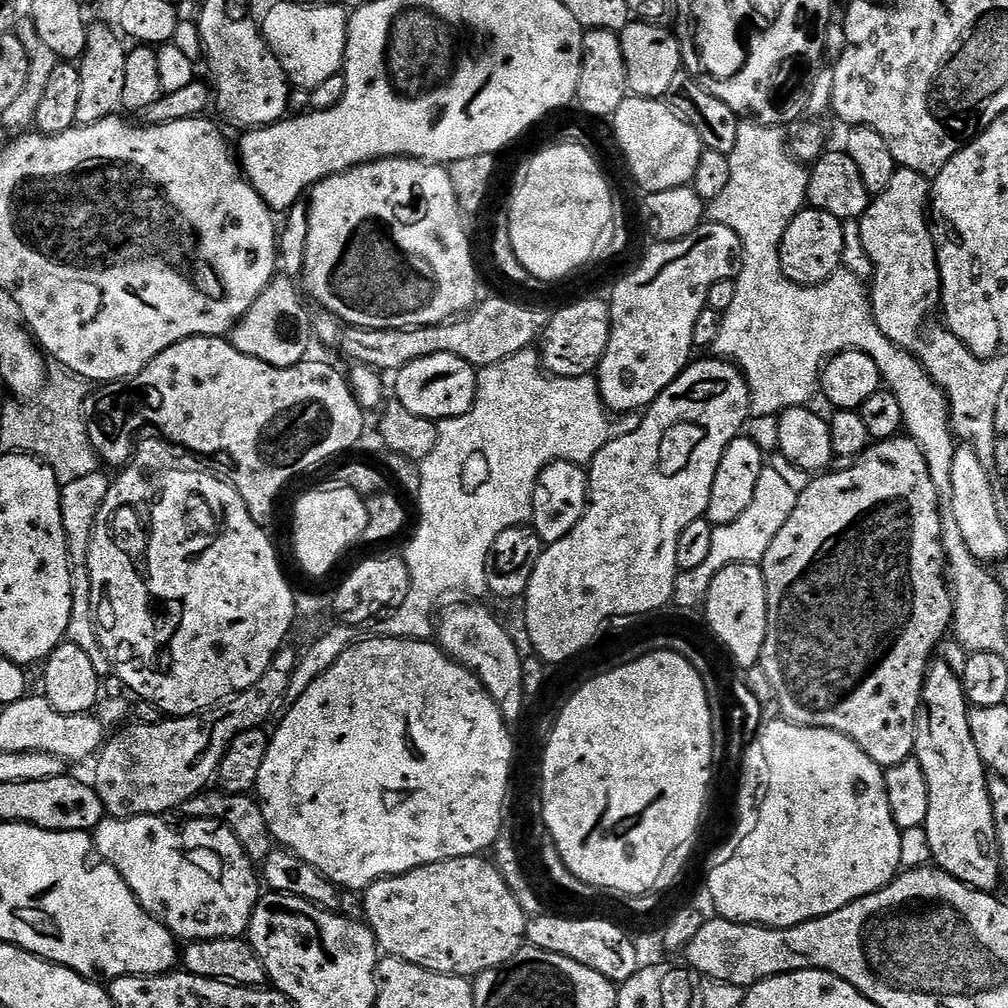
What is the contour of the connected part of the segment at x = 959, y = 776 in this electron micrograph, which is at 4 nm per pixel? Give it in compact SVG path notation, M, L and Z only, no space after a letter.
M933 659L928 665L928 673L922 686L920 713L916 715L914 759L922 766L922 774L926 774L926 786L930 786L930 811L926 813L923 828L930 838L932 859L939 867L963 884L975 888L977 892L995 893L996 887L1002 883L1000 847L994 830L994 810L990 810L989 773L978 754L978 746L974 746L974 734L970 734L969 707L957 672L950 670L944 659Z

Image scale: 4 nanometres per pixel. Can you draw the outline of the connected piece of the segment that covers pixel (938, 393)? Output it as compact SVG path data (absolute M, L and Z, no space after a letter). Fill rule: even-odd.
M740 123L738 142L734 142L734 150L728 156L730 182L722 189L722 194L718 194L718 198L707 201L706 204L707 219L713 224L730 226L730 230L738 234L738 242L742 242L740 271L735 277L734 302L730 310L722 314L722 330L718 330L718 338L712 343L711 351L719 359L732 361L746 378L748 394L752 398L750 412L755 417L749 419L746 435L765 454L775 453L778 449L776 417L790 408L803 408L813 403L812 399L818 396L820 373L832 357L839 352L861 352L874 358L883 387L898 398L898 406L902 406L904 419L903 431L922 450L926 466L930 468L930 478L940 492L941 501L951 501L952 471L958 441L952 434L948 399L912 353L890 342L886 334L878 330L878 322L872 313L872 297L865 281L853 273L841 270L821 284L795 284L790 282L790 278L786 278L782 270L780 243L786 234L786 226L790 226L801 208L805 207L809 173L809 169L793 156L789 137L784 137L782 129L783 127L771 124Z

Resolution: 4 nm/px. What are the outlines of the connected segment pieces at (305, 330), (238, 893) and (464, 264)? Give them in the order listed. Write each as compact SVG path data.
M283 274L275 276L270 286L262 290L258 302L250 306L248 313L232 329L230 339L235 348L275 368L289 368L305 359L309 355L308 343L313 343L314 333L310 313L304 309L305 297L302 292L300 297L299 291L301 289L295 279Z
M131 816L130 818L126 818L125 820L117 820L115 818L105 818L104 821L101 822L100 825L98 825L97 828L94 830L94 847L96 850L97 857L102 860L108 861L109 864L112 864L114 866L114 870L118 870L118 874L122 874L122 878L126 882L126 886L130 886L130 890L136 897L138 898L138 902L140 905L146 909L146 911L149 912L149 914L155 918L155 920L161 920L163 924L167 928L169 928L170 931L172 931L173 936L179 938L181 941L184 942L191 942L194 940L217 940L218 938L240 938L245 935L248 931L248 923L250 922L250 918L252 917L252 911L254 910L254 906L258 901L260 901L261 895L262 895L262 880L261 877L258 875L258 868L257 865L248 857L246 854L246 850L242 850L242 846L238 842L238 838L234 838L234 834L225 824L220 824L217 822L217 820L188 820L187 823L185 823L185 828L181 830L181 832L175 832L174 829L171 828L170 825L167 824L167 819L161 818L159 816Z
M385 158L372 160L369 164L357 164L333 176L327 176L310 189L306 205L309 216L309 230L306 235L304 270L302 284L307 295L317 300L323 311L330 312L345 325L354 328L421 328L446 324L467 313L477 303L476 264L472 261L472 244L468 241L468 232L464 229L465 217L460 214L458 198L454 194L454 182L450 182L448 168L443 164L430 164L427 160L407 158Z

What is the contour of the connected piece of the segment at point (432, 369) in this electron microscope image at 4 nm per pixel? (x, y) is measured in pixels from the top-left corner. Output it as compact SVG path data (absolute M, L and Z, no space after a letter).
M430 354L430 358L418 358L418 362L410 362L401 372L395 373L395 399L410 414L418 414L427 420L449 420L455 416L466 414L476 401L477 369L462 358L454 358L454 354Z

